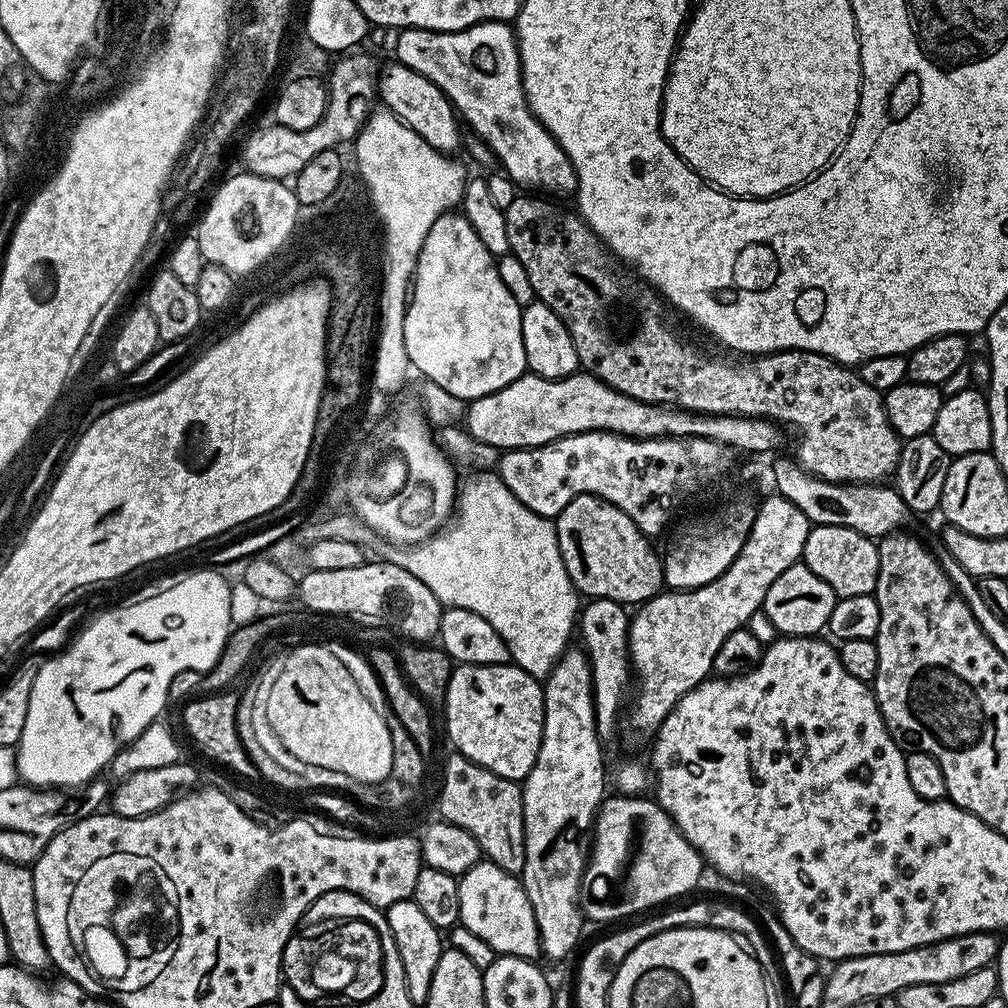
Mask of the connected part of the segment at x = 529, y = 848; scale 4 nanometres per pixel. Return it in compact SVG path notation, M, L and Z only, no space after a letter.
M572 646L560 655L556 665L550 670L550 674L543 681L544 690L544 725L542 726L542 742L538 750L538 758L530 770L530 774L522 782L524 796L524 822L525 822L525 868L522 873L522 883L526 890L526 898L530 898L530 906L534 906L534 918L538 922L538 934L540 935L540 950L546 957L552 960L560 960L576 944L580 936L580 883L584 877L584 867L588 865L590 855L590 833L596 823L596 813L600 811L602 801L605 799L604 792L604 752L602 741L596 729L596 715L594 714L594 698L592 697L592 667L588 661L588 655L583 647Z

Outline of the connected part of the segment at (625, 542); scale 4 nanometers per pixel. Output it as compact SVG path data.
M576 496L555 517L554 523L558 534L558 550L562 554L566 574L581 597L639 606L660 595L665 587L661 553L652 549L653 541L642 530L638 530L636 523L618 506L606 502L601 496Z

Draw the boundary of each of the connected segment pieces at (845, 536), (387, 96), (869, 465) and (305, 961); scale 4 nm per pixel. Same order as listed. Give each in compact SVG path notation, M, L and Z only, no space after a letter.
M825 524L809 527L802 563L814 570L814 574L818 574L818 578L822 578L822 582L834 590L837 598L871 596L875 593L878 582L878 544L873 537L858 534L858 530Z
M399 62L391 63L385 68L383 65L378 72L378 96L383 107L394 113L410 130L414 130L414 134L418 134L425 144L434 146L434 150L445 154L455 153L452 151L460 144L461 125L458 123L458 113L444 91L434 86L430 78L418 74L418 70L410 70L410 66Z
M517 194L514 202L510 202L510 206L503 208L504 217L506 218L508 251L511 256L518 258L518 262L522 262L526 274L530 277L530 286L534 286L536 300L541 304L550 306L550 310L554 310L554 314L558 314L558 318L562 318L562 322L574 342L574 350L578 354L580 368L583 371L589 372L592 376L597 376L602 382L606 382L606 386L610 386L630 398L638 398L638 402L683 408L686 412L699 412L705 416L761 416L764 420L774 420L777 424L787 426L789 429L792 427L801 436L801 440L796 444L796 453L794 453L796 463L806 469L811 476L828 480L832 484L875 484L887 481L887 476L889 479L895 473L896 463L900 457L901 437L896 435L896 431L893 430L886 418L882 393L874 390L874 386L866 386L866 382L862 382L859 371L817 352L790 351L756 354L751 358L741 359L744 360L741 364L735 364L732 360L723 360L720 356L707 356L698 345L691 344L686 337L679 336L676 333L675 326L668 321L669 309L655 288L633 278L627 271L624 271L625 273L619 272L616 269L618 267L617 261L612 253L600 243L599 238L592 232L592 227L575 211L572 211L573 213L567 212L566 209L559 208L558 205L551 204L548 200L551 199L541 198L536 194Z
M329 914L320 924L321 932L312 928L308 936L300 937L300 934L293 935L292 939L286 942L284 947L284 963L282 965L282 976L295 992L300 993L305 1000L315 1002L323 996L341 996L344 1000L359 1002L368 1000L378 994L380 981L382 979L382 964L376 960L356 960L356 928L357 921L340 918Z

